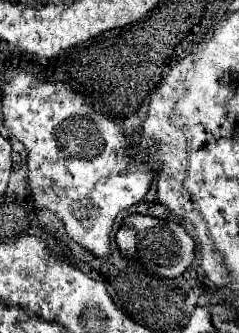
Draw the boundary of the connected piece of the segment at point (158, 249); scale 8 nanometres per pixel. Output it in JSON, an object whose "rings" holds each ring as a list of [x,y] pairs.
{"rings":[[[132,214],[124,218],[120,230],[116,232],[116,244],[124,256],[126,252],[136,254],[142,260],[142,264],[146,264],[146,270],[164,278],[180,276],[194,258],[194,240],[184,232],[180,224],[158,220],[152,216],[142,216],[142,214]]]}

